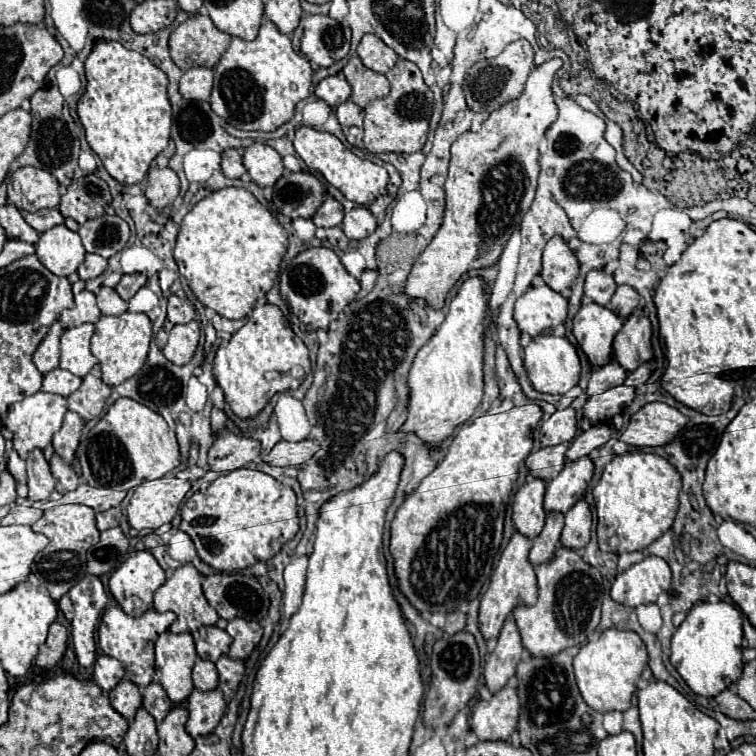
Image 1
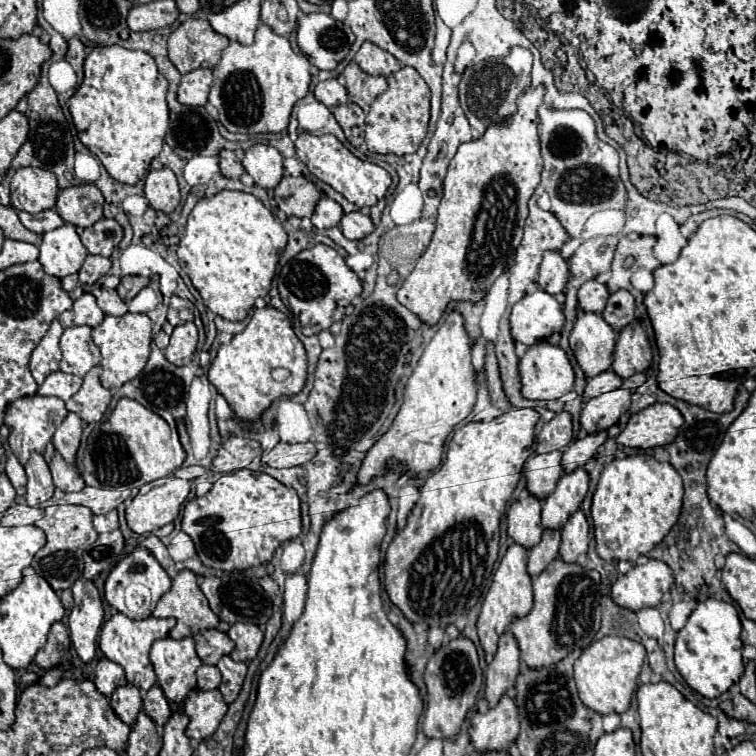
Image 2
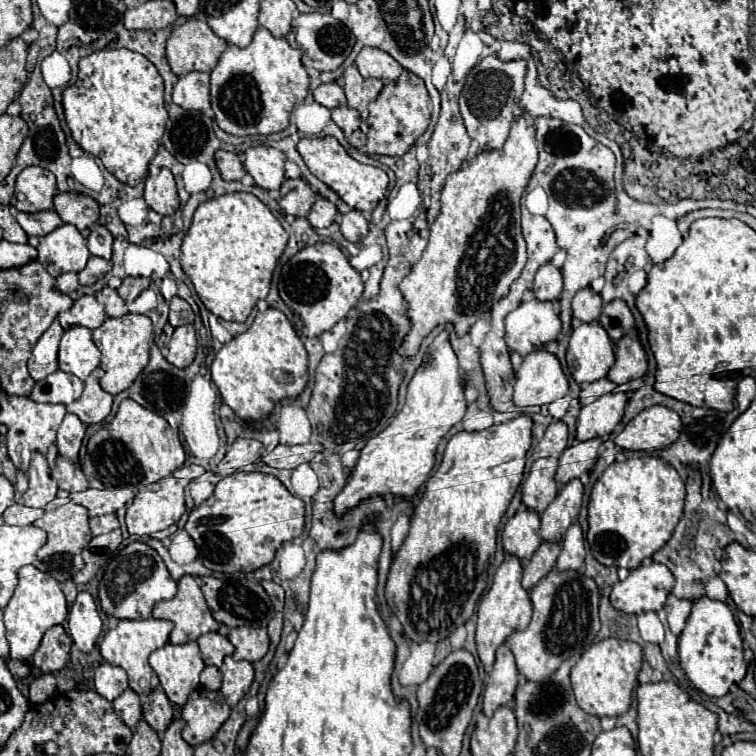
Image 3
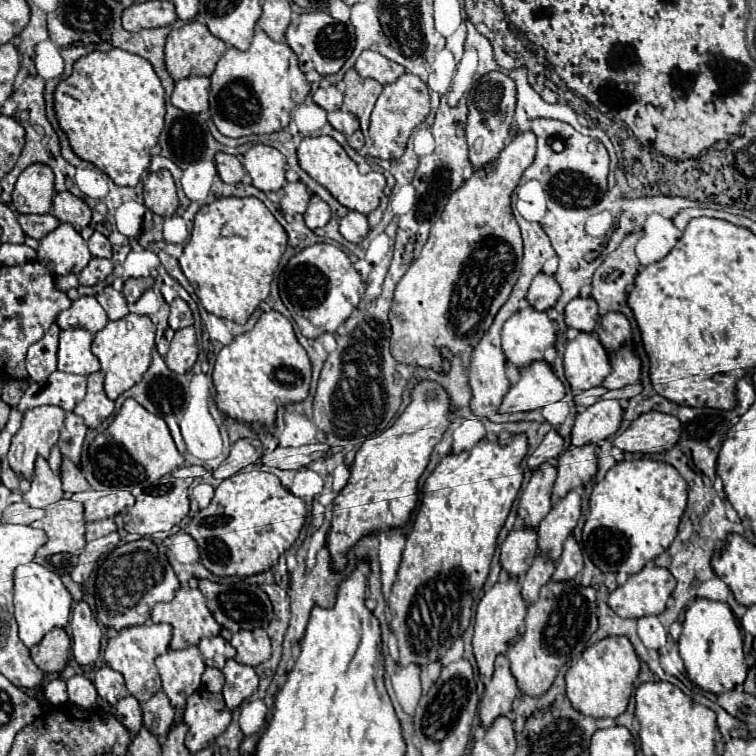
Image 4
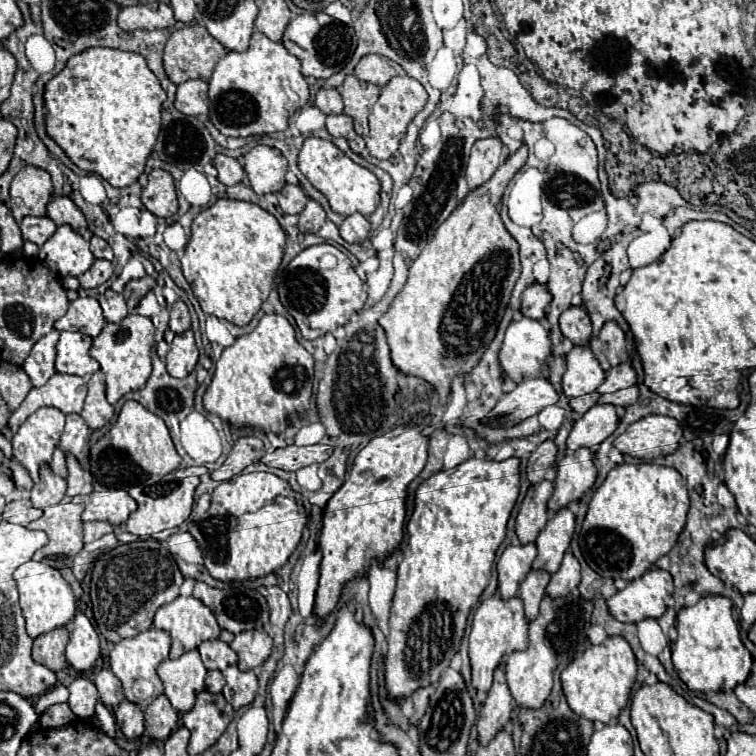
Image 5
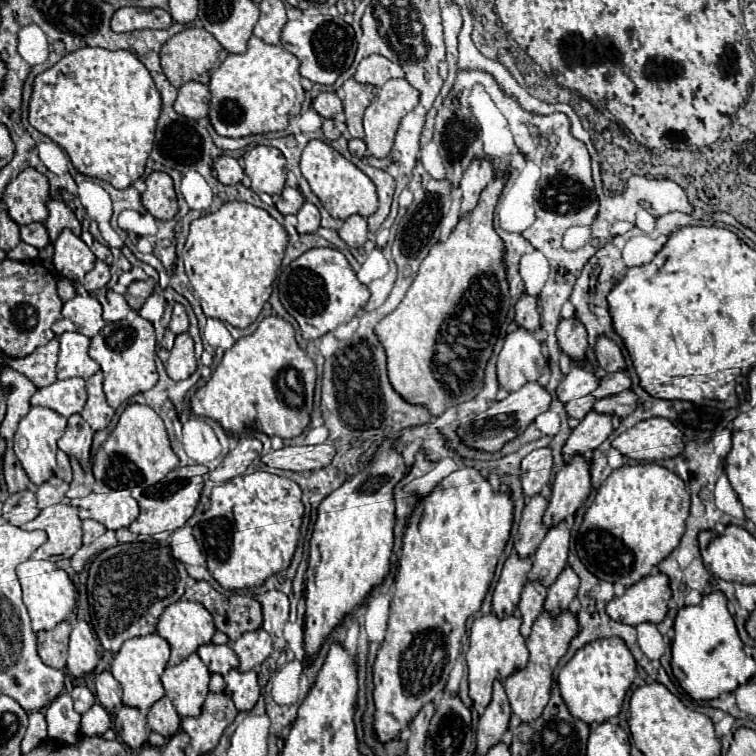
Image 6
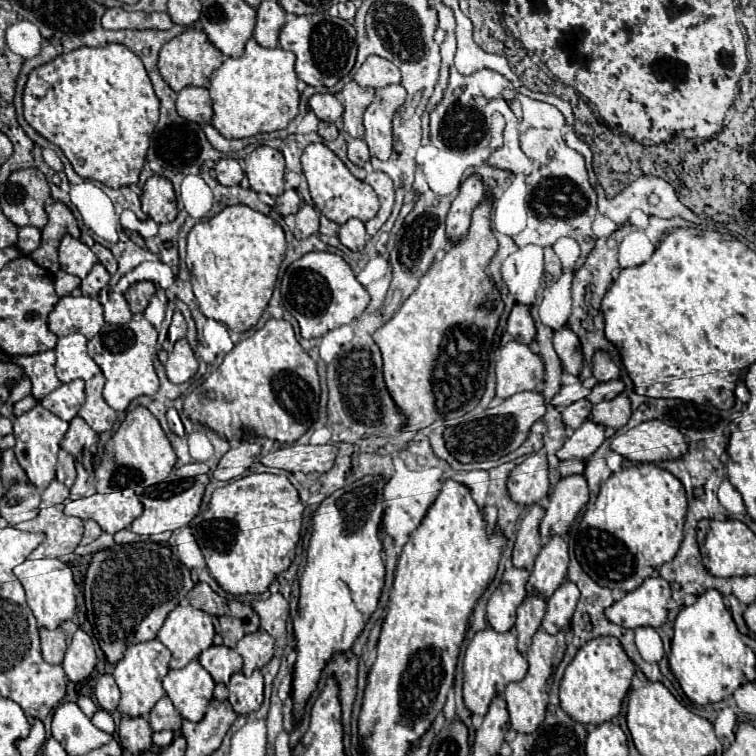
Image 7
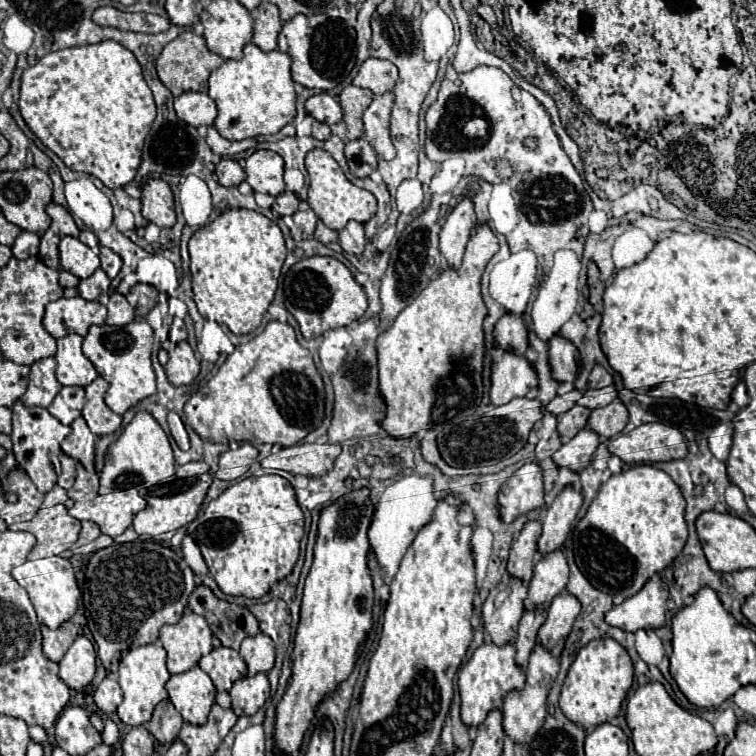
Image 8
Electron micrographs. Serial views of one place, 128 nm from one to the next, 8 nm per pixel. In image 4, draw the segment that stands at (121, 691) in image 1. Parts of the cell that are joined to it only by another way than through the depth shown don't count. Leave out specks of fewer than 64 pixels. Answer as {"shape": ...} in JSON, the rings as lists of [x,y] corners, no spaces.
{"shape":[[[124,696],[118,704],[116,704],[116,716],[118,720],[122,720],[122,724],[132,732],[136,734],[140,728],[142,728],[142,710],[140,710],[140,704],[134,696]]]}

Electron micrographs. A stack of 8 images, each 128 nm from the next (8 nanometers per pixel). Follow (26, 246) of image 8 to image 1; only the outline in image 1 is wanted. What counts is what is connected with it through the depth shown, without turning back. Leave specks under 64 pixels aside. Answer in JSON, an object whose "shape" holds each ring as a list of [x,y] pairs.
{"shape":[[[44,208],[44,210],[38,210],[34,214],[24,214],[24,220],[36,230],[36,232],[46,232],[58,224],[64,224],[64,216],[60,214],[58,208]]]}

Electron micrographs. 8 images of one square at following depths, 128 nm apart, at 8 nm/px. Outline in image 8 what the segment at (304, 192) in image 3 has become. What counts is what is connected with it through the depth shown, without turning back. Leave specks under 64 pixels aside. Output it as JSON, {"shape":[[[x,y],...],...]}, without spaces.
{"shape":[[[282,192],[274,202],[274,212],[280,216],[294,214],[298,210],[298,196],[294,192]]]}

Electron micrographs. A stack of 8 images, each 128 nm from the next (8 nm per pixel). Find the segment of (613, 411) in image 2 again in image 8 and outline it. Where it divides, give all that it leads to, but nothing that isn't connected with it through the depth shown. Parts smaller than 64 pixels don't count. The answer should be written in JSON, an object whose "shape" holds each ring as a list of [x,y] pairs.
{"shape":[[[582,428],[570,442],[562,444],[562,448],[556,450],[552,458],[560,468],[570,468],[574,472],[580,472],[590,464],[590,458],[598,448],[598,444],[600,444],[598,434],[590,428]]]}

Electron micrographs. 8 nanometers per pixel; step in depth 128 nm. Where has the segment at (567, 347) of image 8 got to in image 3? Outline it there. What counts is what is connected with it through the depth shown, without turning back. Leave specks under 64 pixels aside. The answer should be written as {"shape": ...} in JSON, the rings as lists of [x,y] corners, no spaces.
{"shape":[[[582,288],[572,300],[572,314],[582,322],[598,320],[602,312],[602,298],[592,288]]]}

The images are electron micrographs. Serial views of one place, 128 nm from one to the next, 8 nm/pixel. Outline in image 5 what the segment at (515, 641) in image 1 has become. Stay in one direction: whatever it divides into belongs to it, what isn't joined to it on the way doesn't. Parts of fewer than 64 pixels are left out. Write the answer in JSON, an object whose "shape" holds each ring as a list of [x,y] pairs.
{"shape":[[[498,666],[494,672],[494,684],[488,692],[488,698],[482,704],[478,724],[476,724],[480,744],[488,744],[494,738],[494,734],[504,728],[510,716],[512,716],[512,696],[506,686],[504,668]]]}

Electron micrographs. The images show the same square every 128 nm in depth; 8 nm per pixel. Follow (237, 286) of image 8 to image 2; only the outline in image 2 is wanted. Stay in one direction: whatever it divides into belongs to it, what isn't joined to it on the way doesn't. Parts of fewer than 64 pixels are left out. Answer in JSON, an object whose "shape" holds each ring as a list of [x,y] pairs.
{"shape":[[[222,190],[214,196],[202,198],[188,216],[186,232],[178,244],[178,262],[182,270],[190,276],[194,288],[202,296],[204,304],[224,320],[244,320],[254,308],[258,296],[266,296],[276,272],[278,256],[284,252],[288,236],[282,224],[272,216],[272,212],[252,194]]]}

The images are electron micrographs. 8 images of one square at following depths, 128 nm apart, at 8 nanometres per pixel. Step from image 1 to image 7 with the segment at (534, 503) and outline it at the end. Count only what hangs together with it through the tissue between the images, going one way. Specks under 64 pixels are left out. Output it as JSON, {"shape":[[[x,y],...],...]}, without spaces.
{"shape":[[[508,566],[502,578],[502,584],[496,588],[492,598],[488,600],[488,624],[496,632],[508,632],[514,626],[516,610],[526,596],[526,580],[528,570]]]}

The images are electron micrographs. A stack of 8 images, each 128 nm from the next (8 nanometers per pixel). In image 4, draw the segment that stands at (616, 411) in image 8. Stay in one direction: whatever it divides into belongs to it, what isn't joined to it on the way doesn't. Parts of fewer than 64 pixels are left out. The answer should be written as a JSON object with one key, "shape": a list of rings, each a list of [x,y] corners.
{"shape":[[[630,384],[630,386],[624,386],[624,388],[618,388],[618,390],[608,390],[604,398],[616,398],[616,400],[630,400],[634,398],[636,394],[642,392],[642,386],[640,384]]]}

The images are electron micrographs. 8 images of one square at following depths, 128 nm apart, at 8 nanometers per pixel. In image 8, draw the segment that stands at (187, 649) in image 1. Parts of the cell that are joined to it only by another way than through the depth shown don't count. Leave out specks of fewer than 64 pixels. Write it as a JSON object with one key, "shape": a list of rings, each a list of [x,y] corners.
{"shape":[[[200,666],[170,676],[166,682],[168,696],[182,718],[190,724],[204,724],[216,698],[216,688]]]}

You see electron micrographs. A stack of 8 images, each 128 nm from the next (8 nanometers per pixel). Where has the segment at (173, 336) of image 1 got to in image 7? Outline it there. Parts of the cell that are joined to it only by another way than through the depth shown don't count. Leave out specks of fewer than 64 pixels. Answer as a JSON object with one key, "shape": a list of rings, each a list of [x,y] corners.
{"shape":[[[180,338],[174,344],[174,350],[170,352],[168,362],[166,362],[168,380],[174,384],[182,384],[182,382],[190,380],[196,374],[196,370],[198,370],[198,362],[194,358],[194,352],[192,352],[188,340]]]}

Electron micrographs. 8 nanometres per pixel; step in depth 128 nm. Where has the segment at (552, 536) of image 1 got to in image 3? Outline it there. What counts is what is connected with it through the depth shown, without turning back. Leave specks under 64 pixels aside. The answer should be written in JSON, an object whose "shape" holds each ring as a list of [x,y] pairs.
{"shape":[[[544,540],[540,544],[540,548],[534,552],[534,556],[528,562],[524,562],[522,586],[526,590],[530,590],[542,576],[546,576],[546,572],[550,572],[550,568],[554,568],[558,554],[560,554],[560,544]]]}

